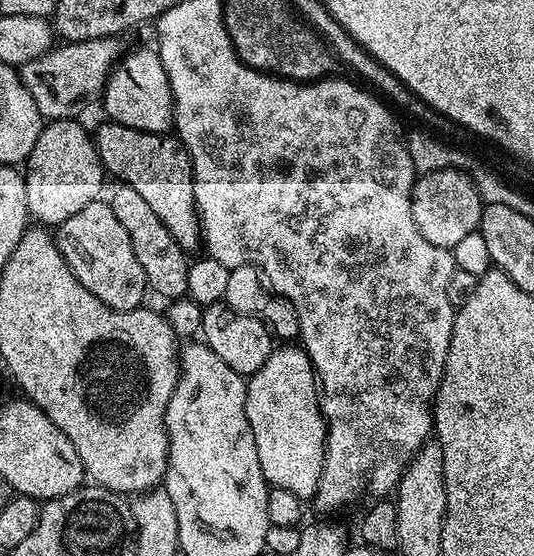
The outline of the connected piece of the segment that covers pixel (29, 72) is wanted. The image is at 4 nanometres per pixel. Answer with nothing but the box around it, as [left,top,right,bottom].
[20,37,123,119]

